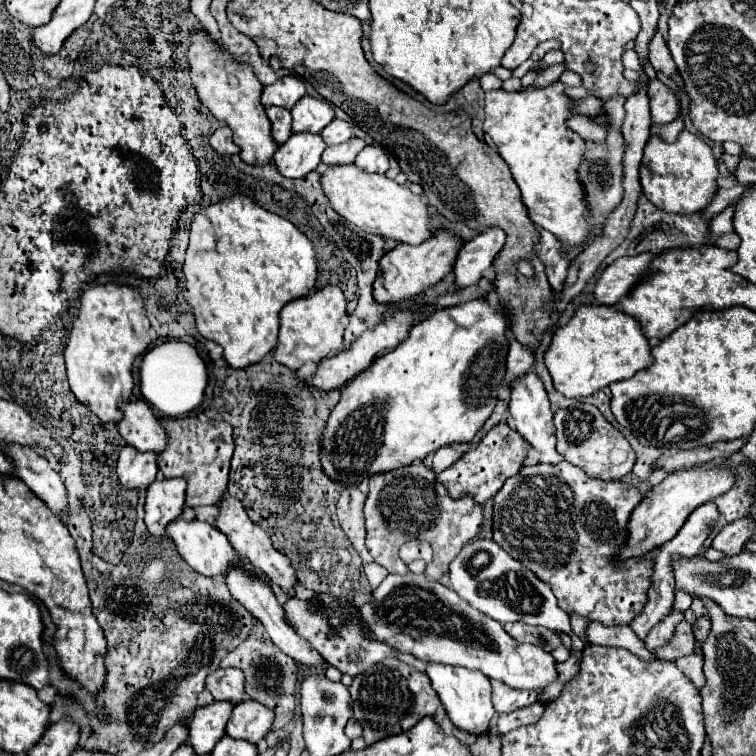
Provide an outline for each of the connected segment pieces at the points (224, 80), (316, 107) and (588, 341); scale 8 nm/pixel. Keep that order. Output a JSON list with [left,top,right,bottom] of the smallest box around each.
[[189,31,277,165],[291,95,333,133],[543,305,653,397]]

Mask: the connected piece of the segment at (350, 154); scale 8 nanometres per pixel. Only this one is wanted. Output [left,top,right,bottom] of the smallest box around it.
[323,137,367,165]

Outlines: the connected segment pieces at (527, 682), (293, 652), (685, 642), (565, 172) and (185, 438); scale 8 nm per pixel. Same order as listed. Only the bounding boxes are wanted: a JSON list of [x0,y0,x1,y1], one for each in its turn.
[[357,573,557,689],[225,569,325,667],[653,621,695,659],[483,81,589,247],[157,415,233,507]]

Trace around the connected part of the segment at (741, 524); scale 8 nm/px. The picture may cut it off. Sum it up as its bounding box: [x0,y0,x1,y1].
[711,517,755,557]

